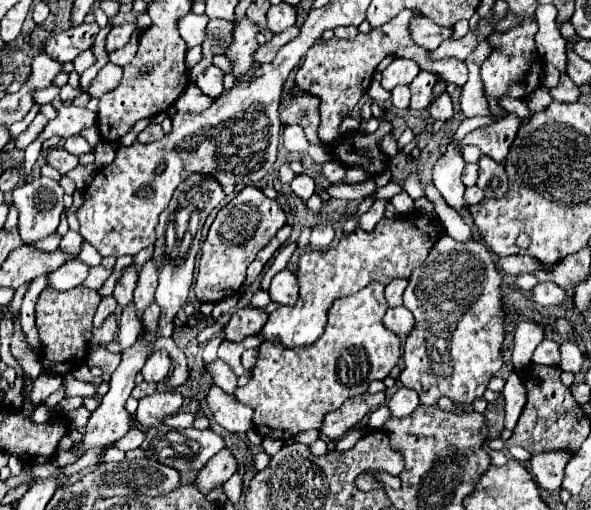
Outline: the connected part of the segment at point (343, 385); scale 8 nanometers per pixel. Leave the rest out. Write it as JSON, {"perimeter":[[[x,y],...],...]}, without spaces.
{"perimeter":[[[371,282],[353,296],[337,298],[329,308],[327,326],[311,348],[277,350],[277,342],[263,342],[247,386],[237,388],[237,400],[253,408],[253,424],[261,436],[291,440],[303,430],[319,430],[325,414],[347,398],[367,392],[373,380],[383,380],[401,358],[401,340],[385,330],[385,286]]]}

